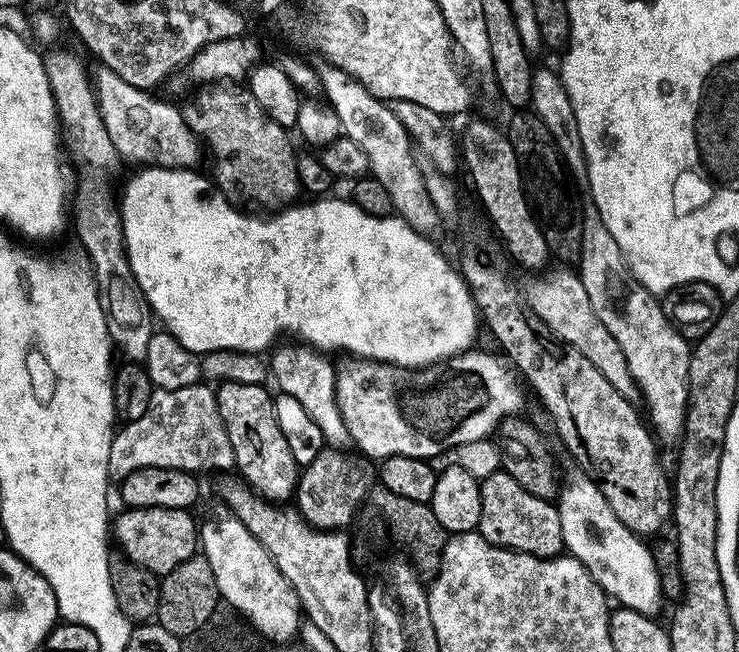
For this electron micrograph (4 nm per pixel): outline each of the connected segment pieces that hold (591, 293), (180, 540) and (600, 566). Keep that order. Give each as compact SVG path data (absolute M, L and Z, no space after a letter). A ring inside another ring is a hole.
M592 210L583 217L584 237L580 247L578 278L586 286L590 306L598 314L598 322L614 336L624 355L632 384L644 395L648 407L650 428L661 441L679 441L684 435L684 411L688 408L687 366L690 344L676 331L677 325L668 319L661 301L647 288L643 288L632 275L622 250L600 216Z
M128 508L114 520L114 540L133 564L164 577L198 552L198 520L187 508Z
M579 478L573 484L565 483L558 497L560 521L562 522L562 538L567 555L572 556L592 575L596 585L604 591L605 597L611 598L617 605L641 612L643 616L655 617L660 608L660 572L656 569L656 560L647 548L645 541L632 532L610 510L610 502L598 490L592 480Z

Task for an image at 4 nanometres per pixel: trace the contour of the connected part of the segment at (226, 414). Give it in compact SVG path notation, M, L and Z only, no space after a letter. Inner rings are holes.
M260 382L221 383L215 389L216 405L233 450L235 471L241 472L239 475L243 483L265 501L284 502L280 500L287 496L289 499L296 491L298 465L294 454L290 454L290 446L286 446L286 434L282 434L282 426L278 426L273 393L268 393L263 386Z

